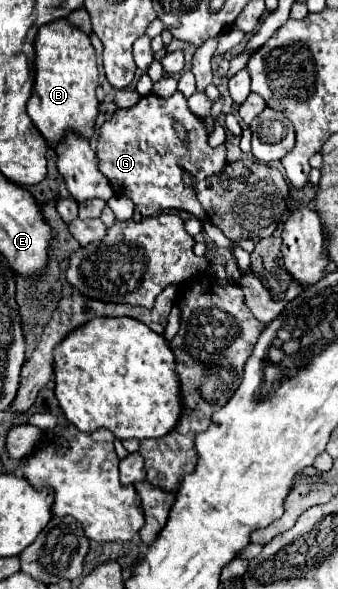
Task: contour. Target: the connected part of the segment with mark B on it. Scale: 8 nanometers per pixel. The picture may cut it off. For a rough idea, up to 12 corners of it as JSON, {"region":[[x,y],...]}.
{"region":[[68,19],[38,31],[26,105],[48,145],[90,139],[98,65]]}

